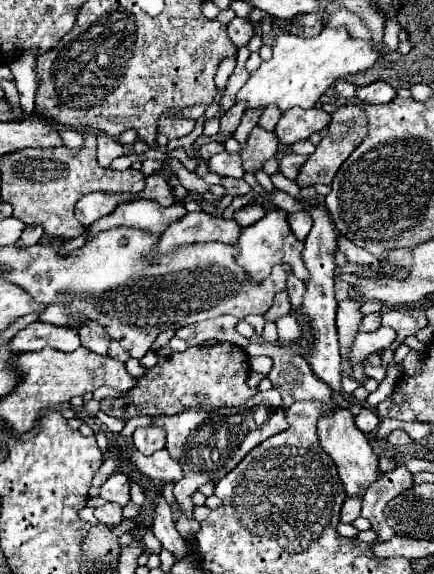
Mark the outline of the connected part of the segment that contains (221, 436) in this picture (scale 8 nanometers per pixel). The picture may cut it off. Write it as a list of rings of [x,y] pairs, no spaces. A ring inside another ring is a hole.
[[[272,387],[268,391],[258,391],[242,407],[224,407],[214,411],[204,411],[202,407],[192,407],[180,415],[172,417],[154,417],[154,427],[164,427],[166,431],[166,449],[182,465],[184,479],[174,483],[174,495],[188,519],[192,519],[194,507],[188,507],[188,499],[198,491],[206,481],[218,481],[230,473],[248,451],[266,441],[268,437],[286,431],[286,411],[282,407],[282,397]]]

